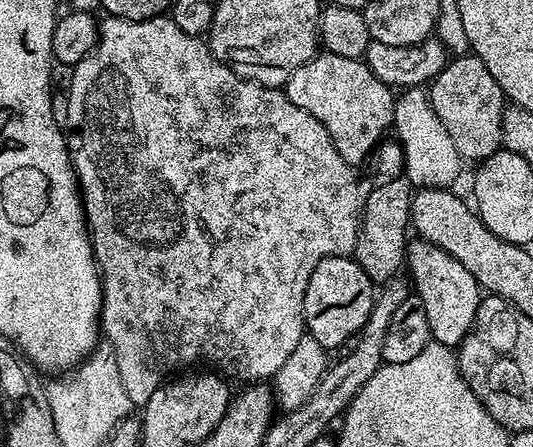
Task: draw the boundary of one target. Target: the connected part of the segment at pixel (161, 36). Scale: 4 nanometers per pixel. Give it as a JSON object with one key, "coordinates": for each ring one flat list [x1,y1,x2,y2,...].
{"coordinates":[[115,17,105,18,99,24,99,38,96,45,88,55,82,58,74,66,74,83,66,92,69,99,69,113,67,114,66,138,68,140,68,152,72,158,72,168,76,170,76,179,80,182,80,198,84,201,84,220,88,223,88,236,92,242,92,256,96,259,96,265,100,268,100,289,102,292,102,302,100,304,100,325,103,338,107,346,111,347,116,364,118,365,118,377,122,377,122,386,126,388,126,397,130,397,133,405,143,405,150,401,151,394,158,390,161,384,169,378,171,371,176,371,179,367,188,367,191,363,209,363,209,368,215,369,221,376,232,379,248,379,244,381,268,381,286,365,286,357,294,353,294,348,298,346,298,341,306,334,304,325,304,302,306,301,306,285,310,285,310,273,318,269,318,261,326,257,351,256,359,239,361,228,362,191,360,193,360,183,356,180,353,164,347,163,334,149,334,141,330,141,330,133,306,109,298,109,294,101,281,88,263,87,261,83,252,83,249,79,244,79,238,73,234,73,208,47,207,42,201,36,182,33,178,25,174,25,171,17,157,17,155,19,118,19]]}

